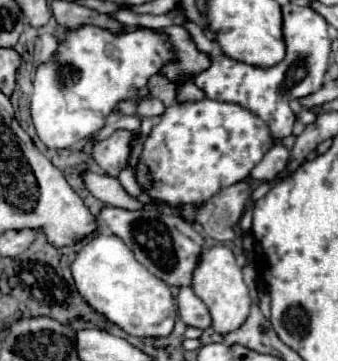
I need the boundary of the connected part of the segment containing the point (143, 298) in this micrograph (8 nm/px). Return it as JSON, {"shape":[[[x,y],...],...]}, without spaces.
{"shape":[[[95,234],[93,238],[87,238],[71,264],[71,274],[83,300],[87,300],[95,312],[103,314],[109,322],[117,324],[127,334],[159,338],[173,332],[177,306],[169,286],[143,268],[143,264],[135,260],[133,252],[123,244],[121,238],[107,234]]]}

